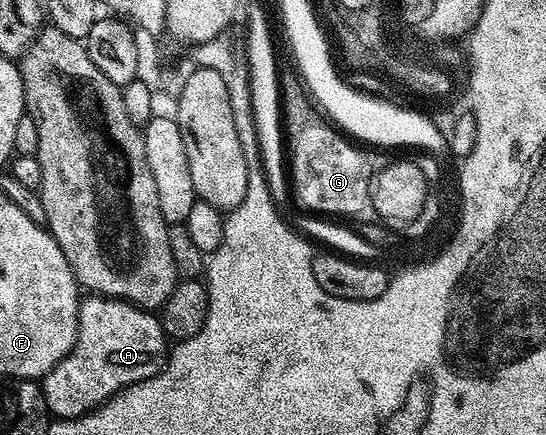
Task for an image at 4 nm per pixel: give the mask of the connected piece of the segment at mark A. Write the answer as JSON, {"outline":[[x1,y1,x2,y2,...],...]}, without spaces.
{"outline":[[95,294,86,298,81,300,78,309,78,340,74,343,74,348,40,383,43,393,46,394,50,414,58,419,76,419,80,415,97,411,103,403,126,387,143,383,153,375,161,375,168,358,168,336,163,331,161,318,157,314,143,311,133,303,123,303,121,299,108,299]]}

